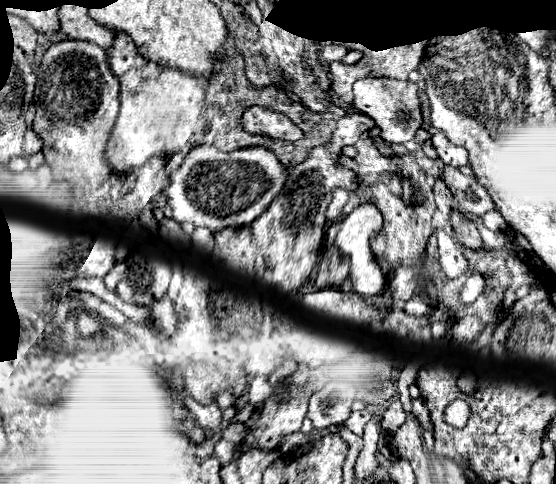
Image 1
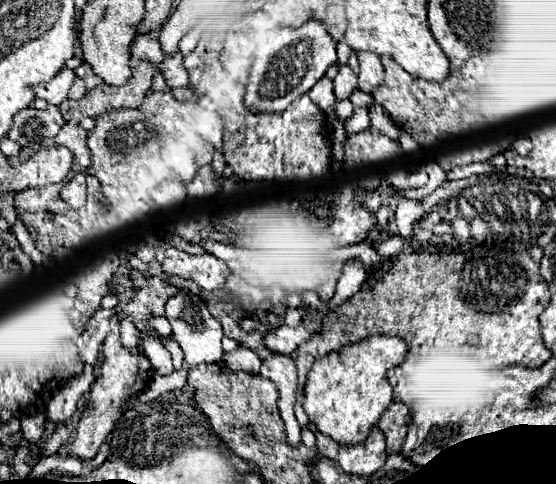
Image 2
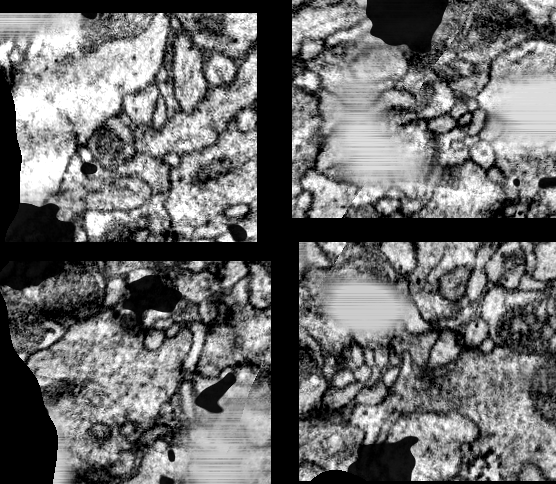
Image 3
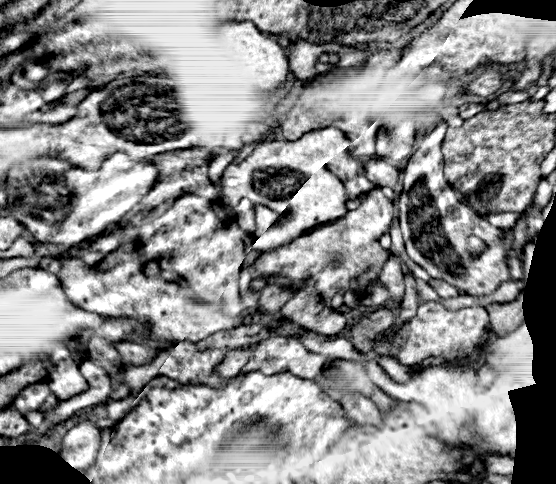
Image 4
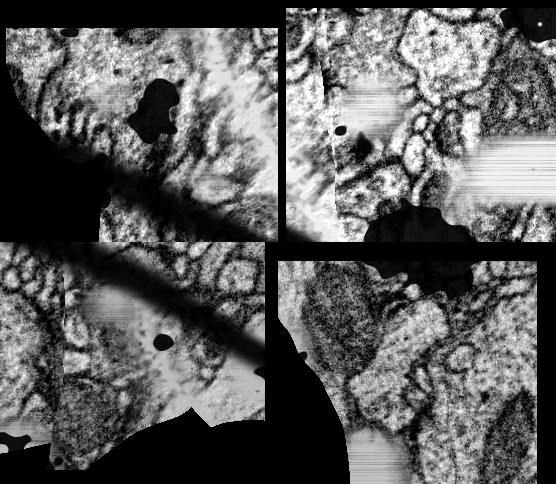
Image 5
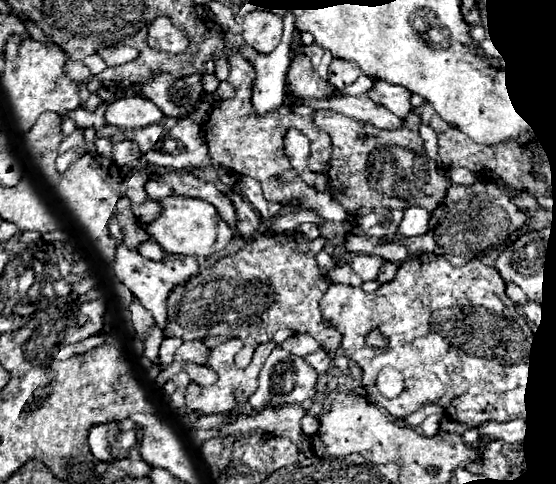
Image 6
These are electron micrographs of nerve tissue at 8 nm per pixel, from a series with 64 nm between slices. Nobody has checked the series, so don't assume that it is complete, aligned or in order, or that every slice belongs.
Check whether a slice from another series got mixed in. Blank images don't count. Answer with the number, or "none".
4

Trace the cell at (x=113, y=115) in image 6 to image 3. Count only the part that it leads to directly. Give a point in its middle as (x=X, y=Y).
(x=441, y=125)

